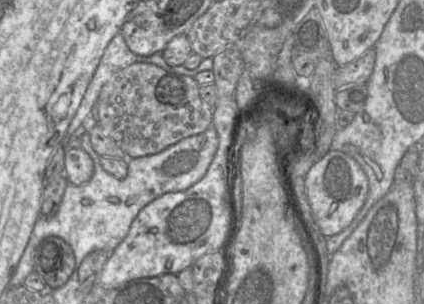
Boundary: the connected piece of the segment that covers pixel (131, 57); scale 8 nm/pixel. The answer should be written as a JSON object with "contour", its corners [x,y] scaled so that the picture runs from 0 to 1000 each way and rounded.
{"contour":[[[281,102],[259,135],[236,194],[191,342],[158,424],[165,441],[172,441],[198,401],[205,401],[210,378],[219,378],[219,355],[238,293],[264,247],[318,204],[358,207],[394,234],[450,253],[460,253],[476,234],[500,230],[505,214],[502,188],[481,191],[460,227],[441,227],[434,214],[396,214],[384,191],[384,171],[368,171],[347,184],[325,181],[304,161]]]}

